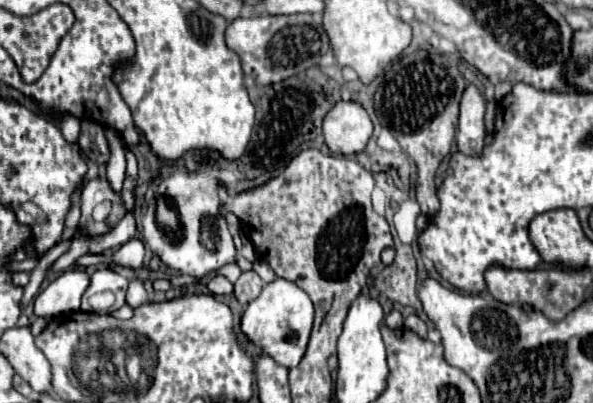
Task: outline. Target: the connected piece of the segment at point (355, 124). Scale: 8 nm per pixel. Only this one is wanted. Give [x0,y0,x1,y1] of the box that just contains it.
[323,101,373,153]

